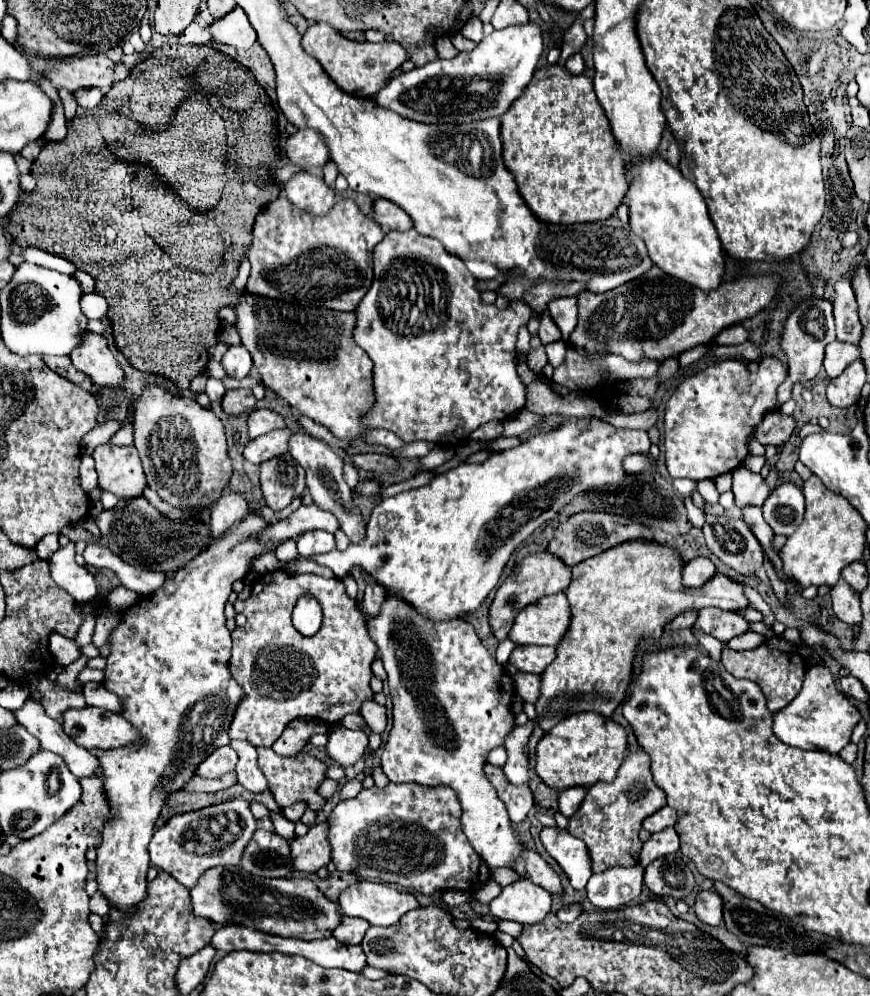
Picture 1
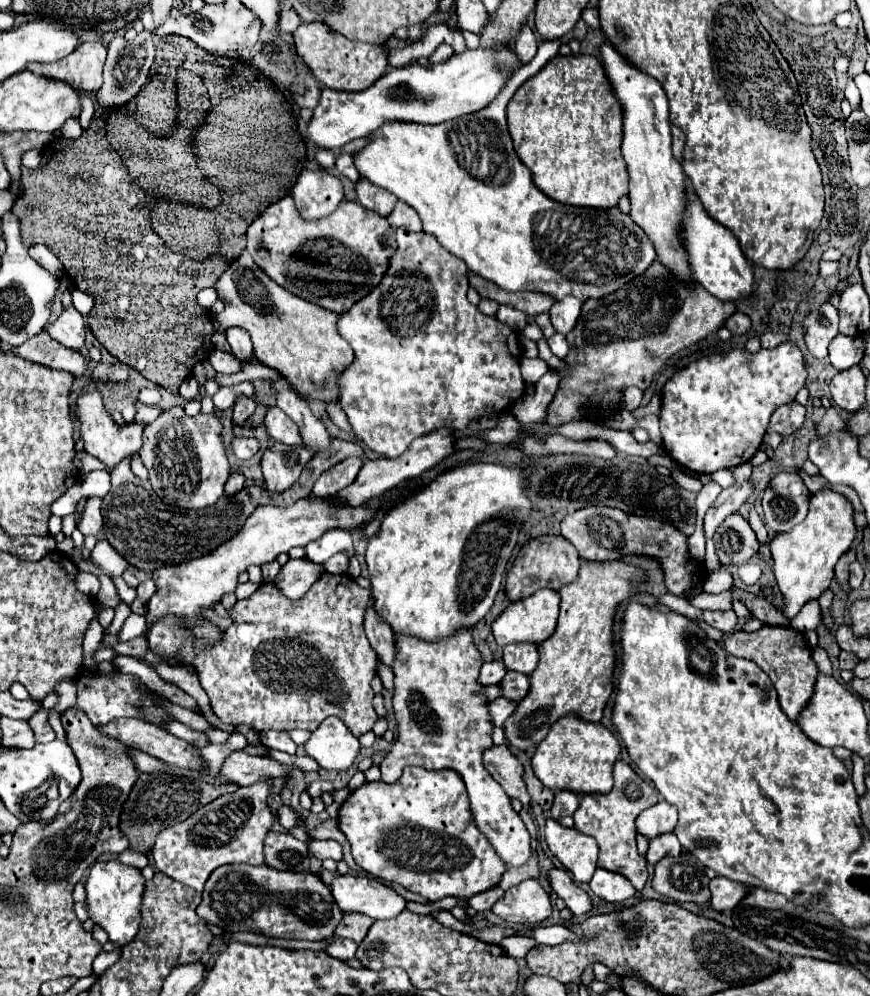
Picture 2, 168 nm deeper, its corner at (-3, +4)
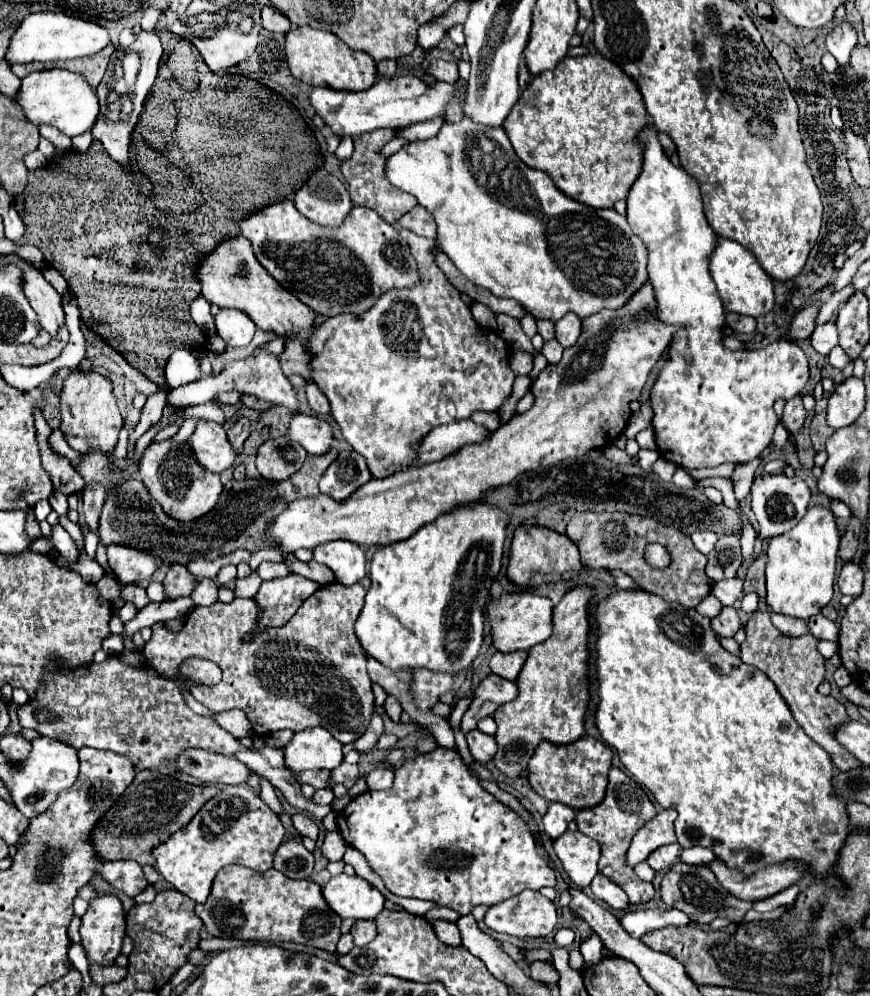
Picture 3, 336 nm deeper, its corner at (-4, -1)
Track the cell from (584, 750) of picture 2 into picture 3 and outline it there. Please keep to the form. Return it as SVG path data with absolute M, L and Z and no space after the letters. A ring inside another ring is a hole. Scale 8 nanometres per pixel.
M582 737L580 741L570 745L556 745L550 741L542 741L530 763L528 763L528 781L534 787L534 791L544 797L546 801L558 801L566 803L572 809L584 809L594 807L606 797L606 785L608 785L608 771L612 767L612 749L604 745L602 741Z

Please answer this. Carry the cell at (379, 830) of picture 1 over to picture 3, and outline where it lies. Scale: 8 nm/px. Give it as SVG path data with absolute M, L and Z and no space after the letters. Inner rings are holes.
M438 747L428 755L408 759L396 769L394 785L388 791L366 791L354 797L338 813L336 823L344 841L366 857L370 869L384 881L390 893L436 901L460 915L468 915L476 905L502 903L524 889L556 885L556 875L538 855L522 817L490 795L464 765L458 751L450 747Z

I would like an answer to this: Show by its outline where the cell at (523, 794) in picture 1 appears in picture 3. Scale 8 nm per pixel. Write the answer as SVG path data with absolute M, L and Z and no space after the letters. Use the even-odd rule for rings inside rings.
M474 729L466 735L466 741L468 741L472 757L478 763L490 763L494 759L494 755L496 755L496 739L494 737L484 735L482 731Z

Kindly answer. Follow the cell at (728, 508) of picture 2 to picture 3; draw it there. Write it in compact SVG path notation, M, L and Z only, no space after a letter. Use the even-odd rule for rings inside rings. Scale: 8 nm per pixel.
M698 531L698 533L692 533L690 537L692 537L696 549L704 555L708 555L714 549L716 541L718 541L718 535L714 531Z

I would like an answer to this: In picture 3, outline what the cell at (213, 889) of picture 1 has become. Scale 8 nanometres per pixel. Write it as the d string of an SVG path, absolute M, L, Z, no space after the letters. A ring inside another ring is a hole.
M232 865L220 871L214 879L212 891L204 905L196 907L196 915L200 911L200 919L206 927L206 931L212 937L224 937L224 939L242 939L242 941L272 941L272 943L310 943L310 947L336 951L336 943L340 939L340 923L342 919L328 907L328 903L322 897L322 887L314 881L292 881L286 875L282 875L276 869L270 869L266 873L256 873L248 867Z

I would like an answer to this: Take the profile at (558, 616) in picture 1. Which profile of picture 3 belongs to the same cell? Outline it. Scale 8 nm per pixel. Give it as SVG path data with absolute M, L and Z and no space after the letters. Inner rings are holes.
M526 591L526 593L512 593L512 595L500 595L498 599L492 599L488 603L488 619L492 625L492 643L500 653L510 653L544 643L548 635L552 635L552 601L548 597L542 597L538 593Z

